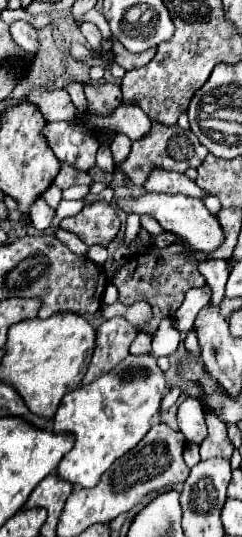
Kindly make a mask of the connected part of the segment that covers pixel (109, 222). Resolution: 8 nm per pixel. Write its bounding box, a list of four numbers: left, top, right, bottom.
[59,202,121,248]

